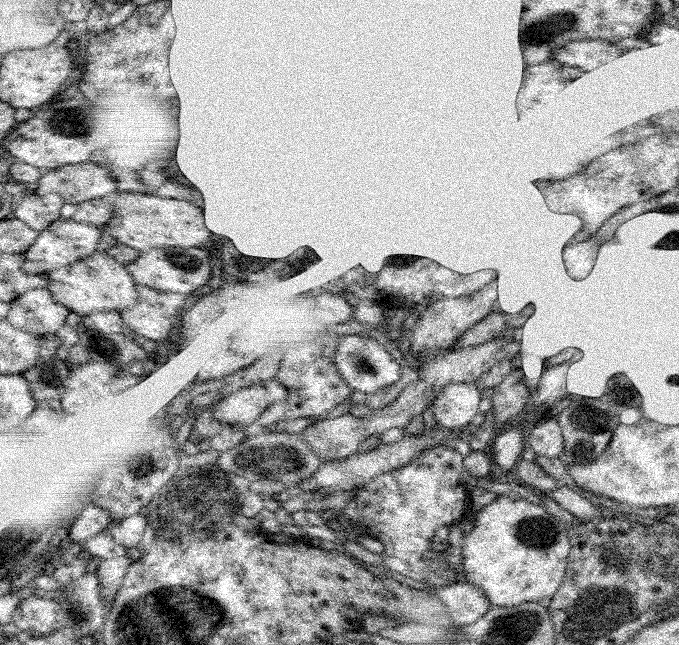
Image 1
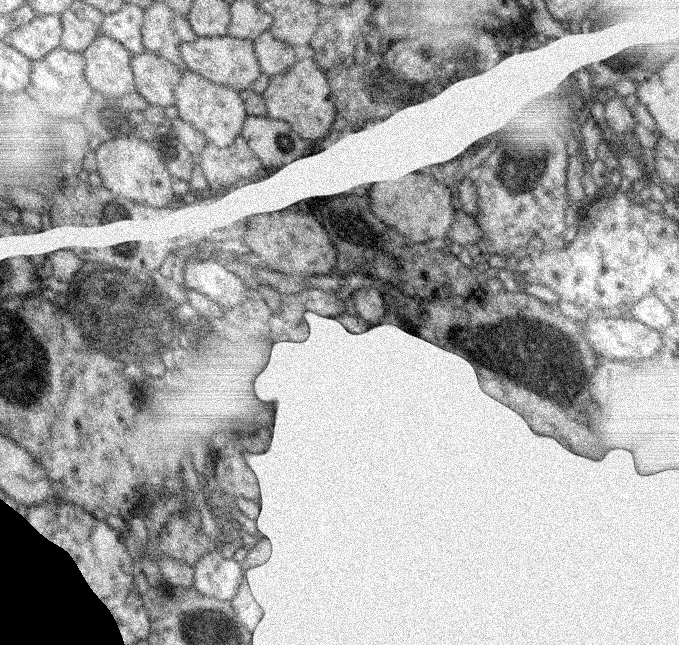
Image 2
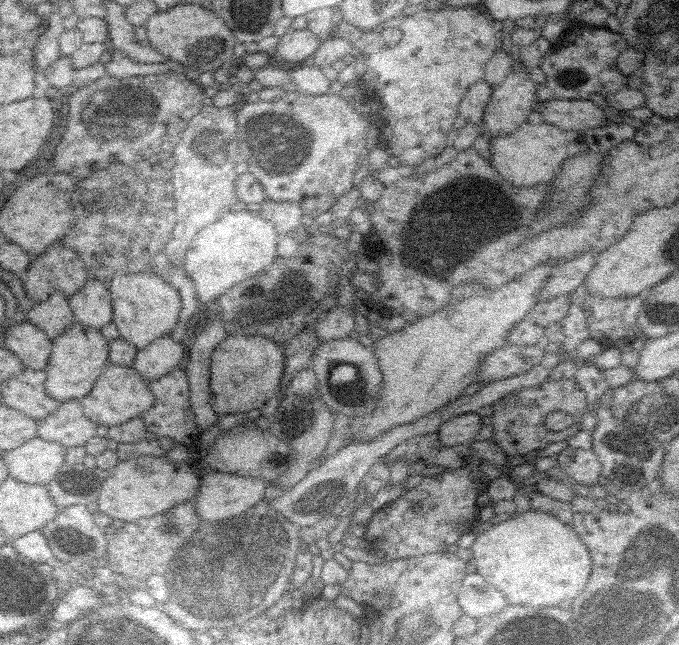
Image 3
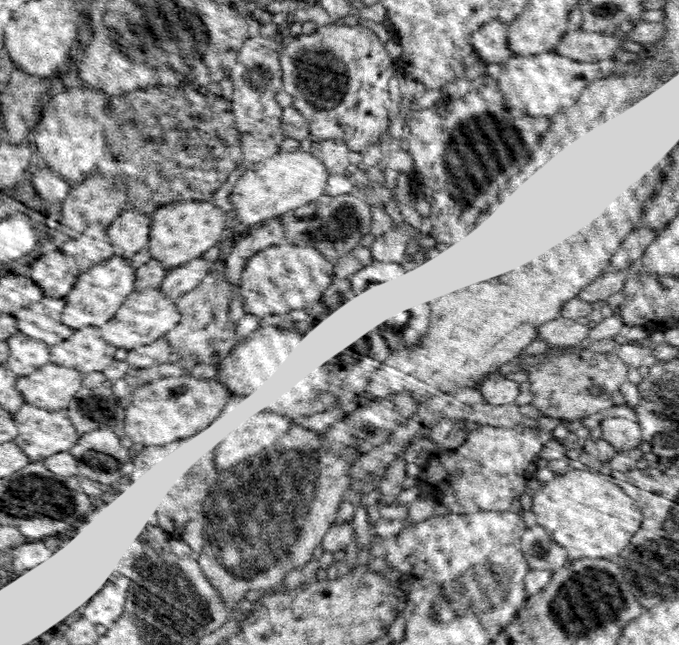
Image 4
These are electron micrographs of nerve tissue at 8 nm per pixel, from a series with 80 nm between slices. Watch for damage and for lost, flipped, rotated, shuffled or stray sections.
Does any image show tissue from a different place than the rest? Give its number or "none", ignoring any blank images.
none

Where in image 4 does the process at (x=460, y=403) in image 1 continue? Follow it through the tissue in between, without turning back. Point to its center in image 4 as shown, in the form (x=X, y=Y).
(x=497, y=391)

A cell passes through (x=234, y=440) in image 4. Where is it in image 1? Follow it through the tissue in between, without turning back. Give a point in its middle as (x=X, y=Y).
(x=244, y=408)

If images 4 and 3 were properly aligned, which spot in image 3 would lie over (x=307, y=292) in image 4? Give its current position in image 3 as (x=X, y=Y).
(x=271, y=383)

